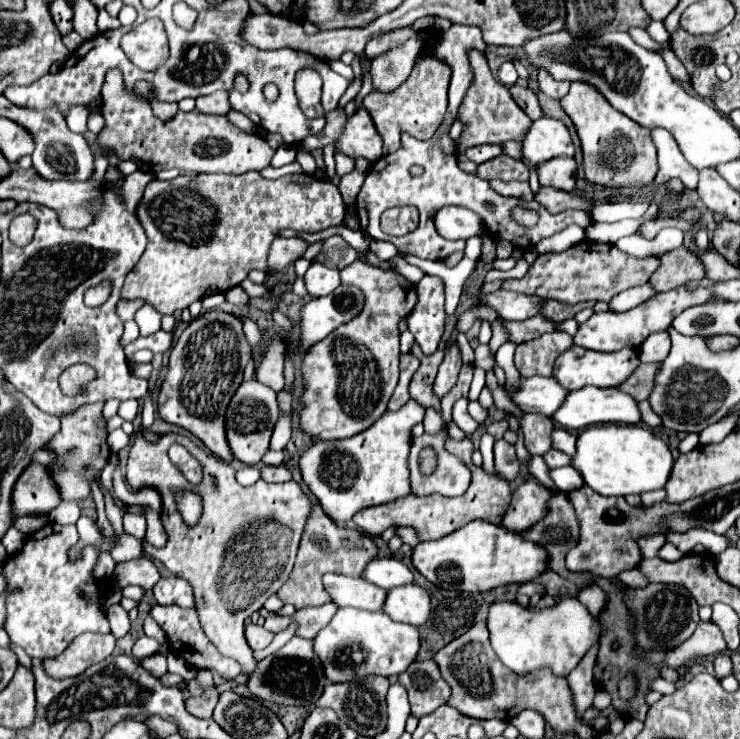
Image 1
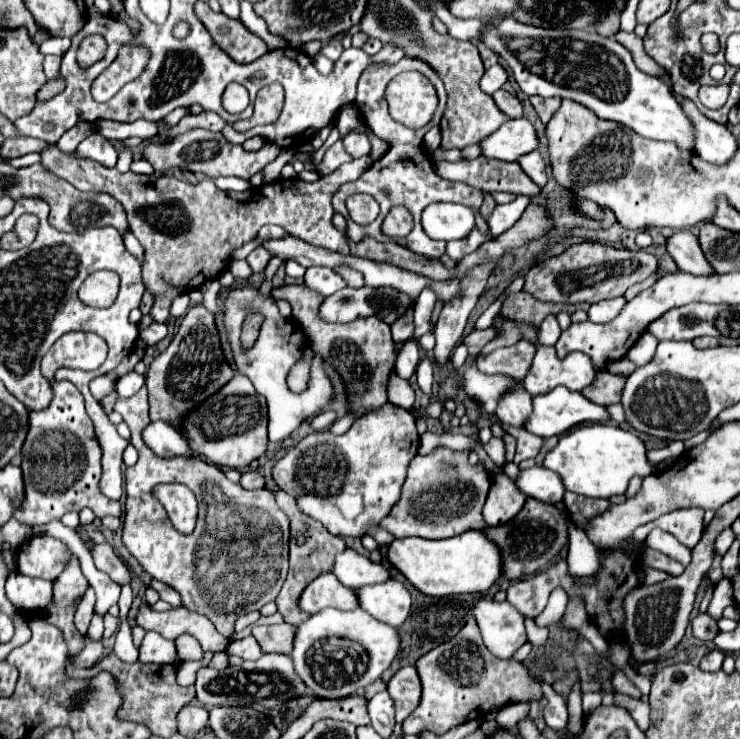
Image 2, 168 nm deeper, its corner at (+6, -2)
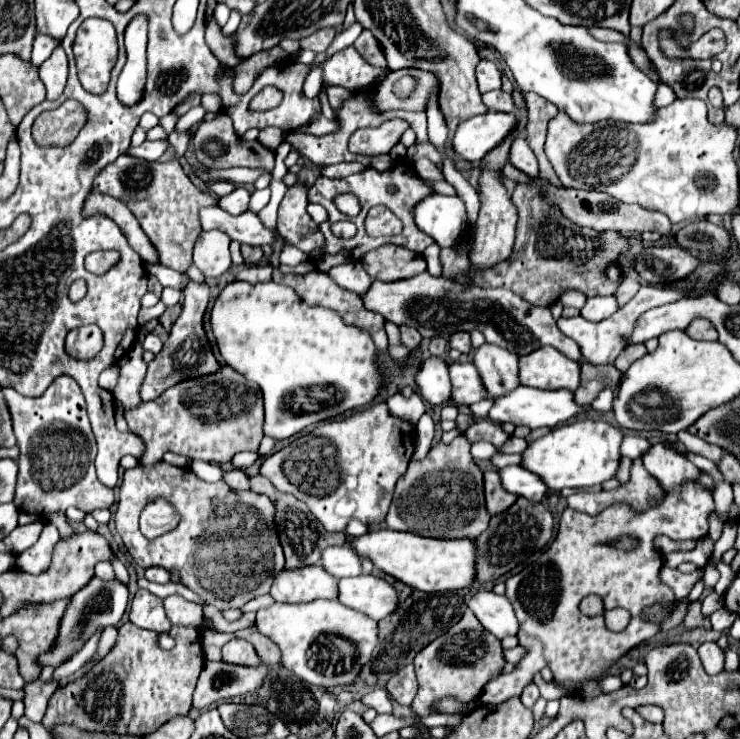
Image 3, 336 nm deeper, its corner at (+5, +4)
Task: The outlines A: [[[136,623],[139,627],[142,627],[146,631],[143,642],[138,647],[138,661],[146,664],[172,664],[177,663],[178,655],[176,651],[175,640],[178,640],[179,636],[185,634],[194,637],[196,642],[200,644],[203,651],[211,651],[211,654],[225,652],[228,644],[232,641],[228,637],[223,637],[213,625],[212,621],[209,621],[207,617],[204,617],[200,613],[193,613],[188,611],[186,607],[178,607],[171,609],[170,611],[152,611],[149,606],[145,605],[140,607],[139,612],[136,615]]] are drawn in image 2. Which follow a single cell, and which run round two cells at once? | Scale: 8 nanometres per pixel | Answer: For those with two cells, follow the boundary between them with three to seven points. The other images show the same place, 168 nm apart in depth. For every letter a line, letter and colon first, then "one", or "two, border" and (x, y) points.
A: two, border (146, 631), (155, 630), (162, 636), (174, 640)

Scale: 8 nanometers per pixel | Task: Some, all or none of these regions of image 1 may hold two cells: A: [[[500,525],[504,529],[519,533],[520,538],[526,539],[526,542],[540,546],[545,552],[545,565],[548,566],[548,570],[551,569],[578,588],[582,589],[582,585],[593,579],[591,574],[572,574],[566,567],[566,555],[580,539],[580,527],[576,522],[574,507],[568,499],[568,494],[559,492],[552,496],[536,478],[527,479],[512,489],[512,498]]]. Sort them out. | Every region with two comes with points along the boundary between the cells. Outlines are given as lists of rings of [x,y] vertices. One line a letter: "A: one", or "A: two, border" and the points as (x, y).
A: two, border (551, 495), (546, 502), (547, 512), (537, 522), (519, 533)

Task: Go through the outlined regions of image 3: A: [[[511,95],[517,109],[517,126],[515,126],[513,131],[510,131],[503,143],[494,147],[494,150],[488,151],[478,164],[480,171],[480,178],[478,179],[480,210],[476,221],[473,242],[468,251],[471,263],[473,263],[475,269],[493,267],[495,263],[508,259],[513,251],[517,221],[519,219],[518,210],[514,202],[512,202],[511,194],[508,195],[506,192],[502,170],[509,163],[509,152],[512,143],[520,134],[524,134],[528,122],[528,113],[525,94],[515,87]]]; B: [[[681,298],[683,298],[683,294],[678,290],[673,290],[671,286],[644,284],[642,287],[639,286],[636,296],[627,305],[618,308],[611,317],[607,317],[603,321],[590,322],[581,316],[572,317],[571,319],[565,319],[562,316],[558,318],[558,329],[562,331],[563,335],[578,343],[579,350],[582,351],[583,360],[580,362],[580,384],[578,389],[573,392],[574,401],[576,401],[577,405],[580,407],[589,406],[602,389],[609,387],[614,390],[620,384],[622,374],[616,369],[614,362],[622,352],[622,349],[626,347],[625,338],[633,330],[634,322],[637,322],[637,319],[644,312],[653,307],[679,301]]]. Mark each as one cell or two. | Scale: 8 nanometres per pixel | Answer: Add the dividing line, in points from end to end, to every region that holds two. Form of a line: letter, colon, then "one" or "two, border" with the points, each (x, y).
A: one
B: two, border (583, 360), (594, 364), (613, 364)

